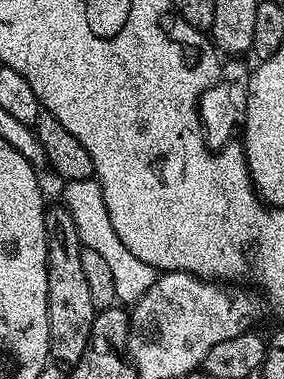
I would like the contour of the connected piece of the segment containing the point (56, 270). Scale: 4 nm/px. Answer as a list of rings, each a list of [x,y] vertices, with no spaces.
[[[64,206],[46,209],[45,230],[47,231],[47,317],[49,318],[49,338],[51,339],[51,356],[56,361],[74,362],[85,354],[85,346],[89,346],[89,334],[93,330],[96,308],[93,297],[85,279],[85,270],[81,266],[81,253],[84,244],[78,236],[77,225],[73,214]]]

